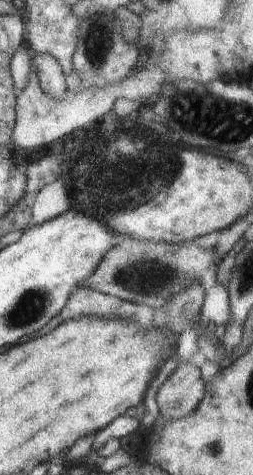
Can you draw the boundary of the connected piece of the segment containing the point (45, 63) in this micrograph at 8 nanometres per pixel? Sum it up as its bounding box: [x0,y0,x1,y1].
[32,54,70,100]

